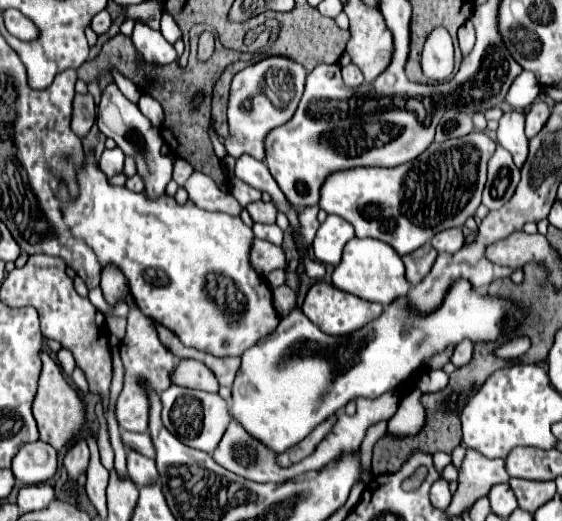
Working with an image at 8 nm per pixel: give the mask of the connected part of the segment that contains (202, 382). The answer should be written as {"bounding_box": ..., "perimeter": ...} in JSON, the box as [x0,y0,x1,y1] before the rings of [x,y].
{"bounding_box":[172,360,218,392],"perimeter":[[[180,360],[172,370],[172,384],[204,392],[218,392],[216,376],[198,360]]]}

